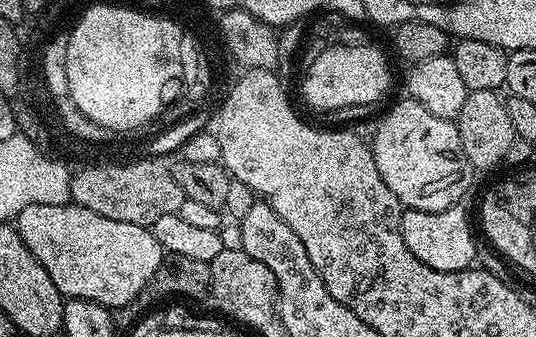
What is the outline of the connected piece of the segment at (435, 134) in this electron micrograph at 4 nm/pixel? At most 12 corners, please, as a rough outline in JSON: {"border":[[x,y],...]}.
{"border":[[404,97],[370,146],[409,211],[457,206],[474,169],[455,122]]}

